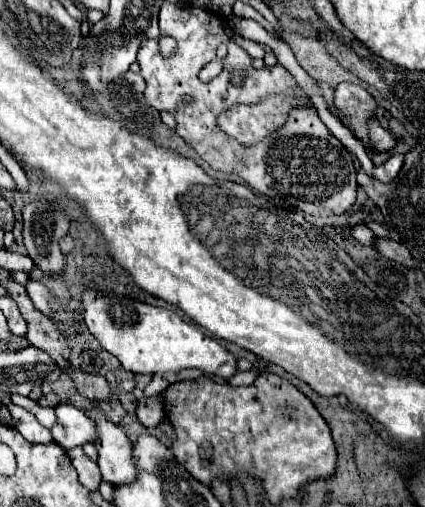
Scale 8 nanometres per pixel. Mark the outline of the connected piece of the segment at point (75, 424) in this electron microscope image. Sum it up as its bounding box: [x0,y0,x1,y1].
[52,404,96,450]

